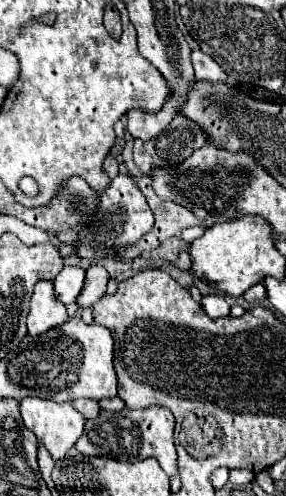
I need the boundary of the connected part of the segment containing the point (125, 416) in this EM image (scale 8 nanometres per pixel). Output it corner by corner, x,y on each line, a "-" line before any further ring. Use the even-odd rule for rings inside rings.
166,407
150,409
128,409
102,411
96,419
86,421
84,433
74,445
82,455
98,455
116,461
136,463
146,457
154,457
168,477
176,475
176,447
174,447
174,415

